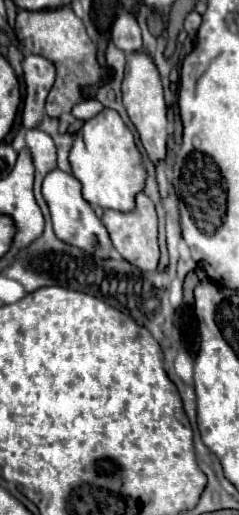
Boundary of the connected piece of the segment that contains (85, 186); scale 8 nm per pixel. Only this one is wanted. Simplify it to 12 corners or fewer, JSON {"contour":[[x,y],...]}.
{"contour":[[114,109],[76,133],[72,175],[90,205],[132,211],[146,171]]}

